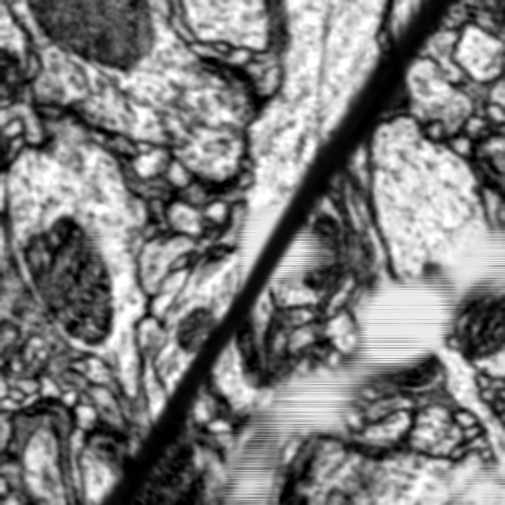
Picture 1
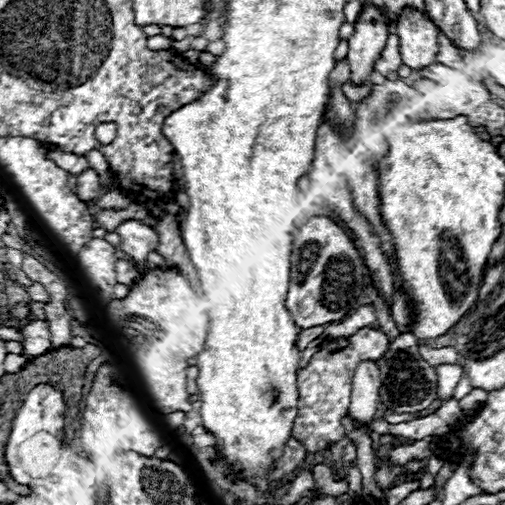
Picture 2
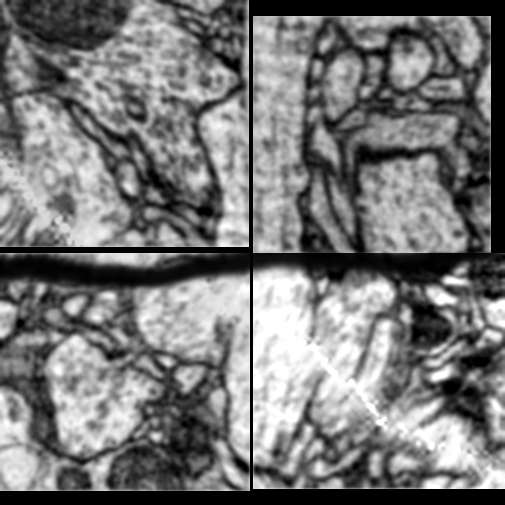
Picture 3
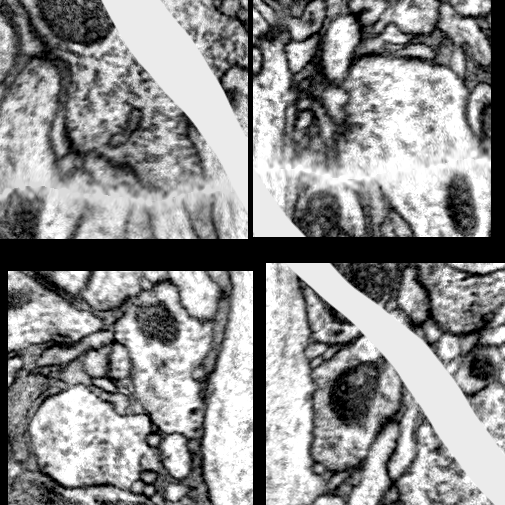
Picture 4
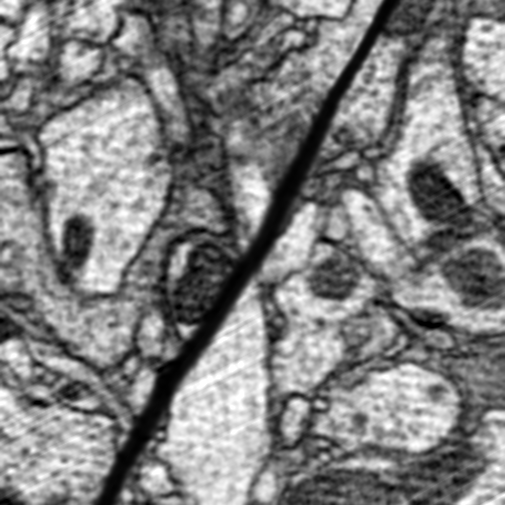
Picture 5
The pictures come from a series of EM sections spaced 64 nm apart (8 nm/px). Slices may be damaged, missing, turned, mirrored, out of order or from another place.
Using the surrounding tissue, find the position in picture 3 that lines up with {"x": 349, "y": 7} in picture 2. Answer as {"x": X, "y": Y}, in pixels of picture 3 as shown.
{"x": 323, "y": 37}

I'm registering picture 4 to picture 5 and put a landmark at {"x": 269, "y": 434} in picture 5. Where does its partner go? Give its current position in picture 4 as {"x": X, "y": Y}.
{"x": 199, "y": 474}

